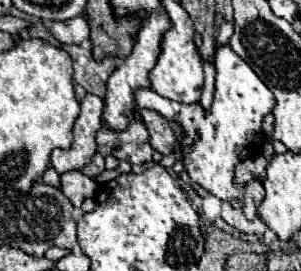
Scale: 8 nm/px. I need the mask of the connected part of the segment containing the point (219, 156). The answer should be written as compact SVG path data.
M228 44L216 46L212 64L216 66L218 74L216 74L216 94L210 110L204 110L200 104L180 104L168 100L150 88L134 90L134 98L140 110L150 108L160 116L176 122L182 128L182 140L192 140L190 148L182 156L182 164L190 174L190 178L200 186L204 186L214 196L230 200L234 208L240 208L244 186L232 182L234 178L232 170L238 162L262 152L266 136L262 134L260 124L262 118L270 112L270 104L274 106L274 94Z

